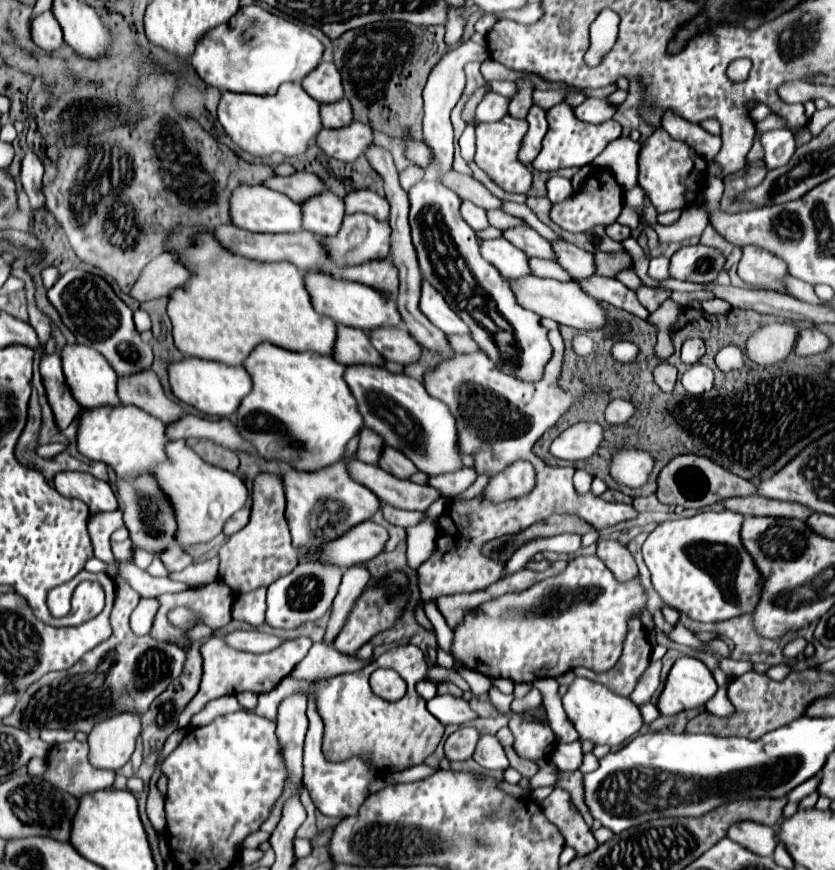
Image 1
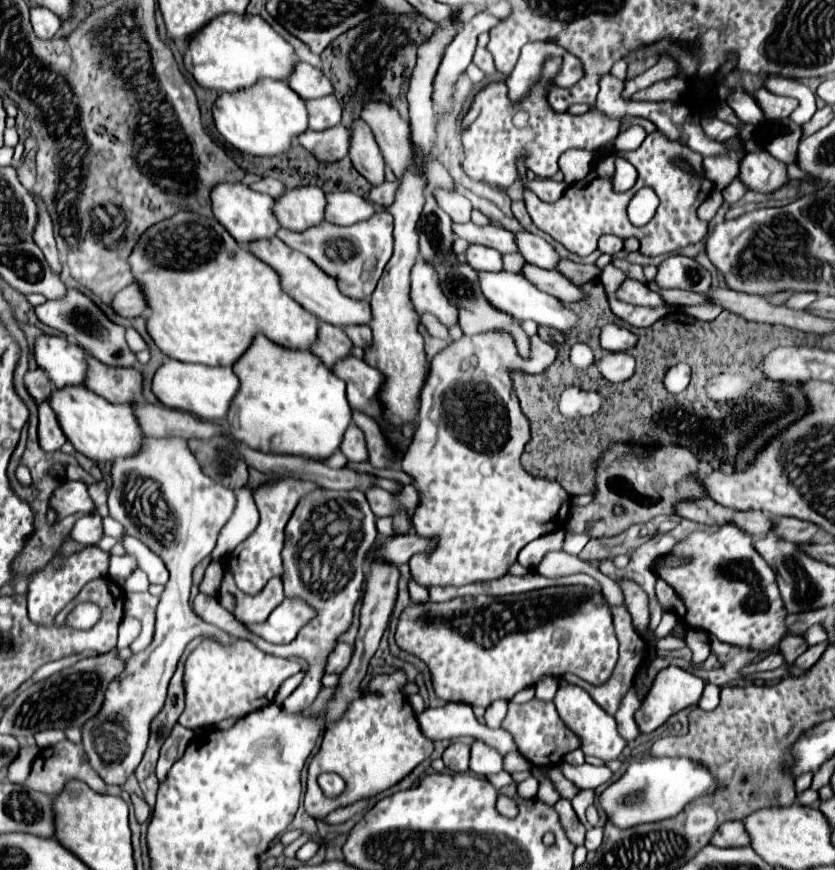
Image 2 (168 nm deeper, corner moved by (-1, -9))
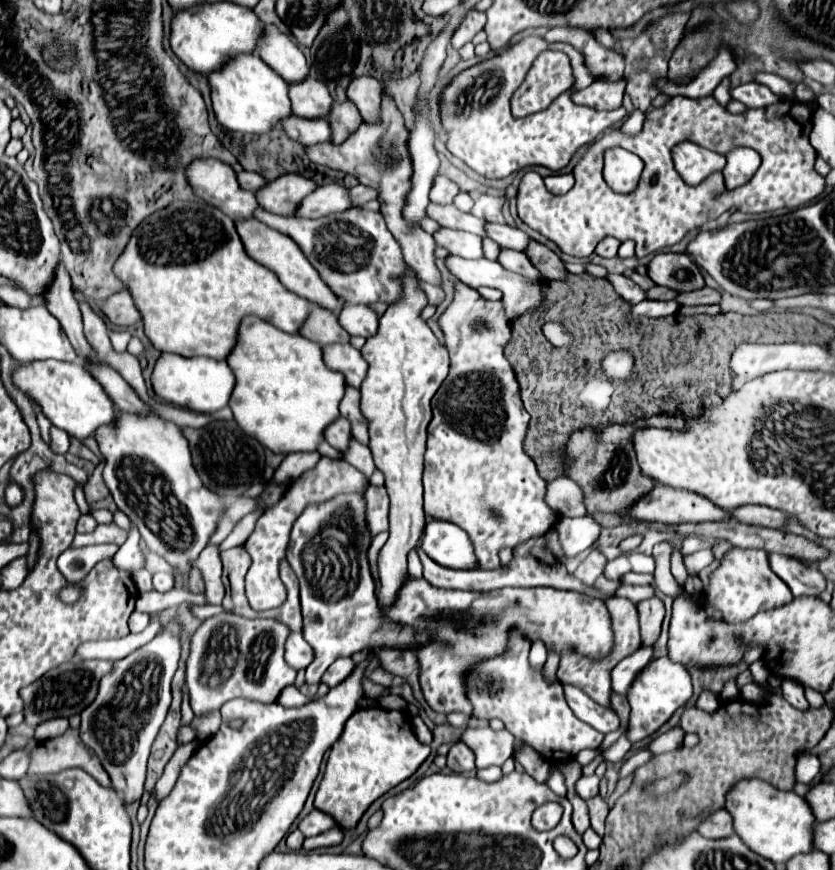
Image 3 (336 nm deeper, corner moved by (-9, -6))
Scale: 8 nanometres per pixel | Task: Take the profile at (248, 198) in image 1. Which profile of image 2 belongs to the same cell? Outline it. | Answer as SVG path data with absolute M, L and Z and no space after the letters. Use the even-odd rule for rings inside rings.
M229 183L229 185L221 185L221 187L213 189L213 213L215 213L217 221L229 231L229 235L239 245L259 241L259 239L271 239L277 235L281 225L273 213L273 205L275 205L273 197L257 193L243 183L237 183L237 185Z

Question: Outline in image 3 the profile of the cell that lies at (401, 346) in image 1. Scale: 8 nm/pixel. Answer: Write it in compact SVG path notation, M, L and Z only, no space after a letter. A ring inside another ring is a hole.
M347 306L339 314L339 324L351 336L369 338L369 336L373 336L377 332L379 316L369 306Z

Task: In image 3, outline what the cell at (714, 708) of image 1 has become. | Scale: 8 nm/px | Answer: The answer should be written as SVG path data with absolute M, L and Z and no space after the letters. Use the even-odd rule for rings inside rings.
M703 692L703 694L699 696L699 700L697 700L695 706L701 708L701 710L705 710L705 712L715 712L715 710L721 706L721 700L719 700L719 696L713 694L713 692Z

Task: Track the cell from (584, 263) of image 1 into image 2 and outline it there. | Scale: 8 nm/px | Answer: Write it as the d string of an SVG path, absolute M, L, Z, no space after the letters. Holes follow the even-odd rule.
M527 231L515 233L515 235L517 235L517 245L521 245L521 255L525 257L527 263L533 263L543 269L557 269L561 257L553 245L549 245L545 239L531 235Z

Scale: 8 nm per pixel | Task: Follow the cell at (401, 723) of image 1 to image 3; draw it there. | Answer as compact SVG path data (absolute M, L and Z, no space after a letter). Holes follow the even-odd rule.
M369 708L369 710L357 710L353 712L353 716L345 722L345 728L341 732L341 738L331 746L329 758L327 758L327 766L325 766L325 774L323 780L319 784L319 790L315 794L315 808L329 814L337 826L341 826L343 830L351 830L357 826L357 822L361 820L361 816L365 814L365 810L385 792L389 792L391 788L395 788L397 784L401 784L403 780L407 780L429 756L431 748L421 744L415 734L413 734L413 726L411 722L405 718L403 712L397 710L381 710L381 708Z

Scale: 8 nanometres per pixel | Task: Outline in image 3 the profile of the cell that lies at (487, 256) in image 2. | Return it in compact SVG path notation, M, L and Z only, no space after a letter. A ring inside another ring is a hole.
M439 228L433 234L437 246L443 246L449 254L457 254L461 258L481 258L481 238L471 232L463 230L451 230L451 228Z

